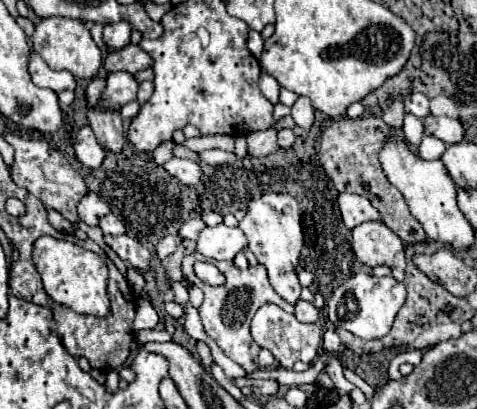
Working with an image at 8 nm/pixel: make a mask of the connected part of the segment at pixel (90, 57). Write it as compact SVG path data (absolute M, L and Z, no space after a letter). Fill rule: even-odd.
M50 16L50 18L44 18L40 24L36 24L36 30L32 36L32 50L40 54L52 70L68 70L74 76L86 78L86 80L94 78L102 66L100 48L92 40L90 32L84 28L84 24L72 18Z

